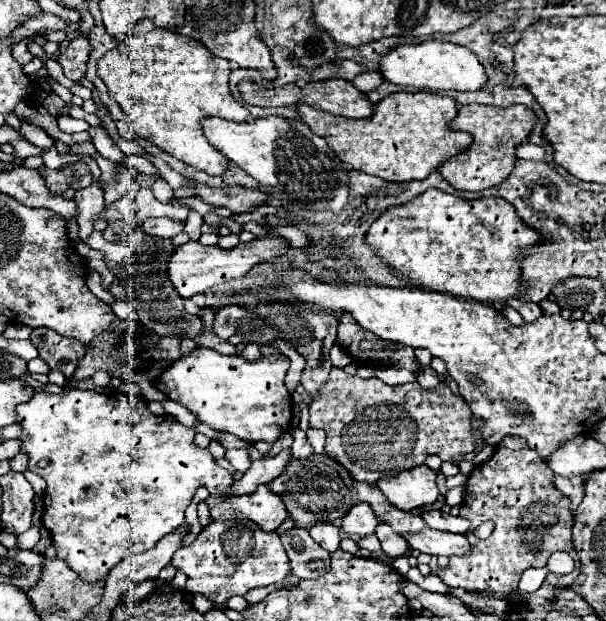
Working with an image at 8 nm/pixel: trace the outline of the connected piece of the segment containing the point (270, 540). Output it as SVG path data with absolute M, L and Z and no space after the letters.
M231 520L231 522L211 522L207 528L201 530L197 540L187 546L179 548L173 554L171 564L187 576L187 590L193 594L203 594L207 600L215 604L225 604L233 596L245 596L249 590L259 586L271 586L281 582L289 574L289 558L281 546L277 532L263 532L251 520Z

